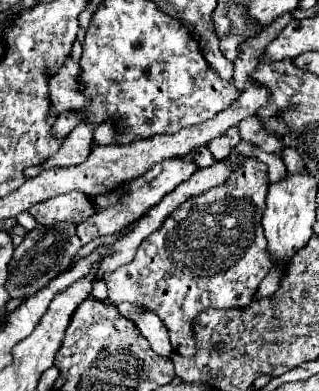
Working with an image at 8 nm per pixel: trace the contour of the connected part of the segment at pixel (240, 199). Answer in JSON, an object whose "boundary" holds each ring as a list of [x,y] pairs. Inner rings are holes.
{"boundary":[[[236,158],[234,162],[228,162],[232,166],[232,174],[228,180],[216,188],[210,188],[208,192],[202,192],[198,196],[188,198],[184,204],[180,204],[166,222],[142,242],[138,248],[134,260],[126,266],[120,266],[114,272],[106,272],[102,280],[108,286],[108,300],[112,304],[118,302],[130,302],[144,306],[152,310],[168,328],[170,342],[176,354],[188,356],[194,354],[194,332],[192,324],[198,312],[206,308],[242,308],[248,306],[262,282],[262,278],[272,268],[272,256],[266,248],[264,230],[260,224],[262,212],[264,212],[264,198],[268,190],[268,176],[266,176],[266,164],[252,160],[252,158]]]}

